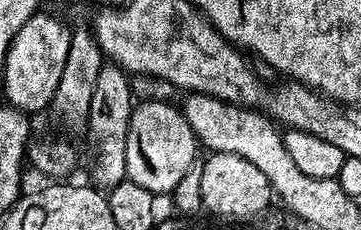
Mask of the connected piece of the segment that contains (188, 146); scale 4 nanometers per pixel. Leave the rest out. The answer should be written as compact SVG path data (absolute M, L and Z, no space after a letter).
M149 99L146 103L138 102L129 118L127 129L127 169L125 178L143 185L152 195L168 195L175 185L183 181L187 169L198 162L199 144L187 117L180 106L172 107L161 99Z

